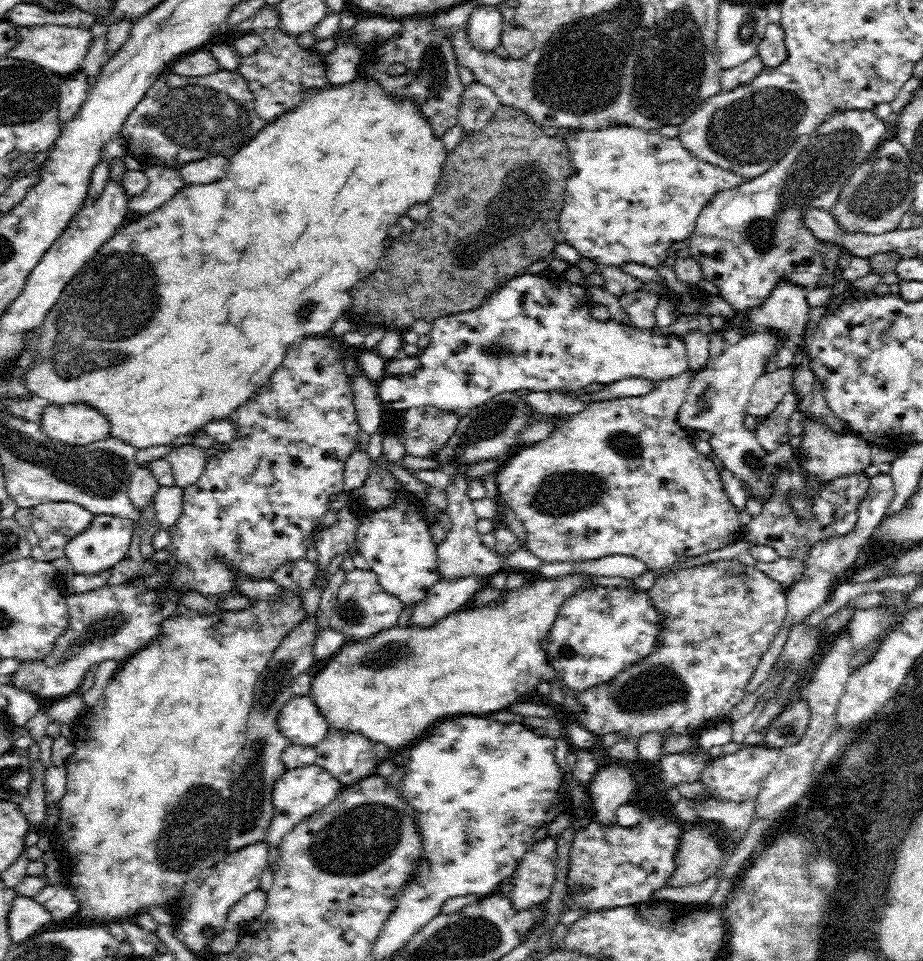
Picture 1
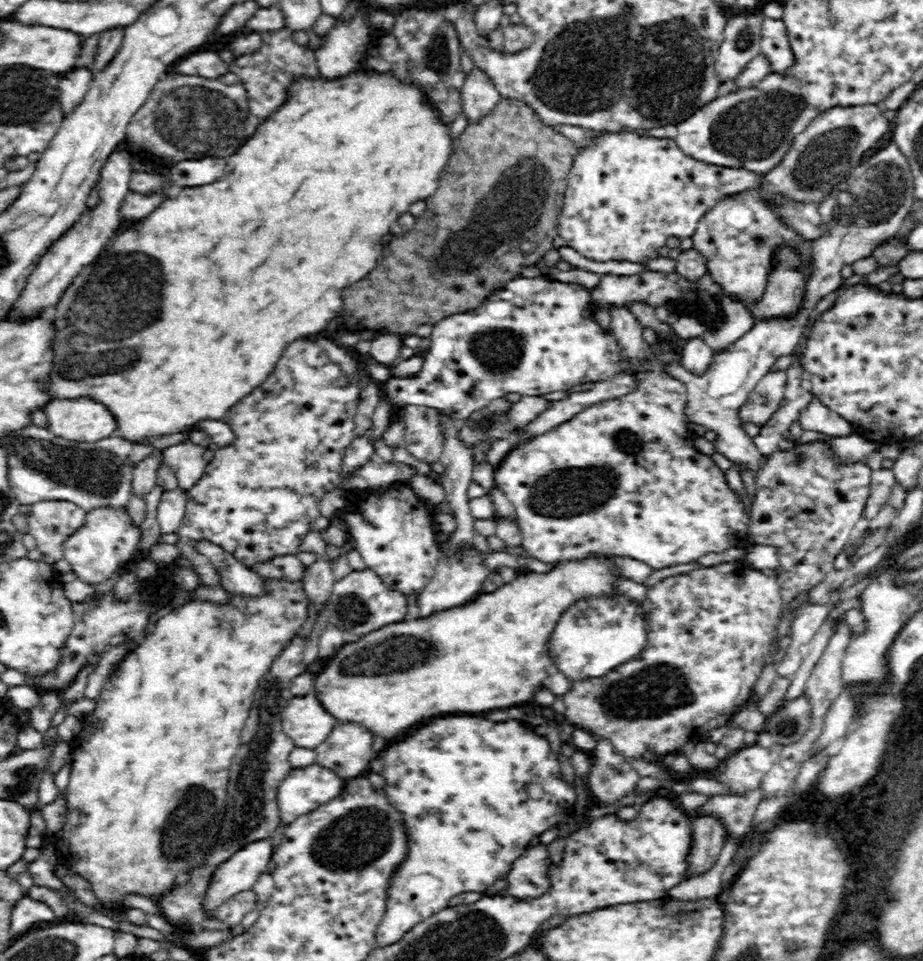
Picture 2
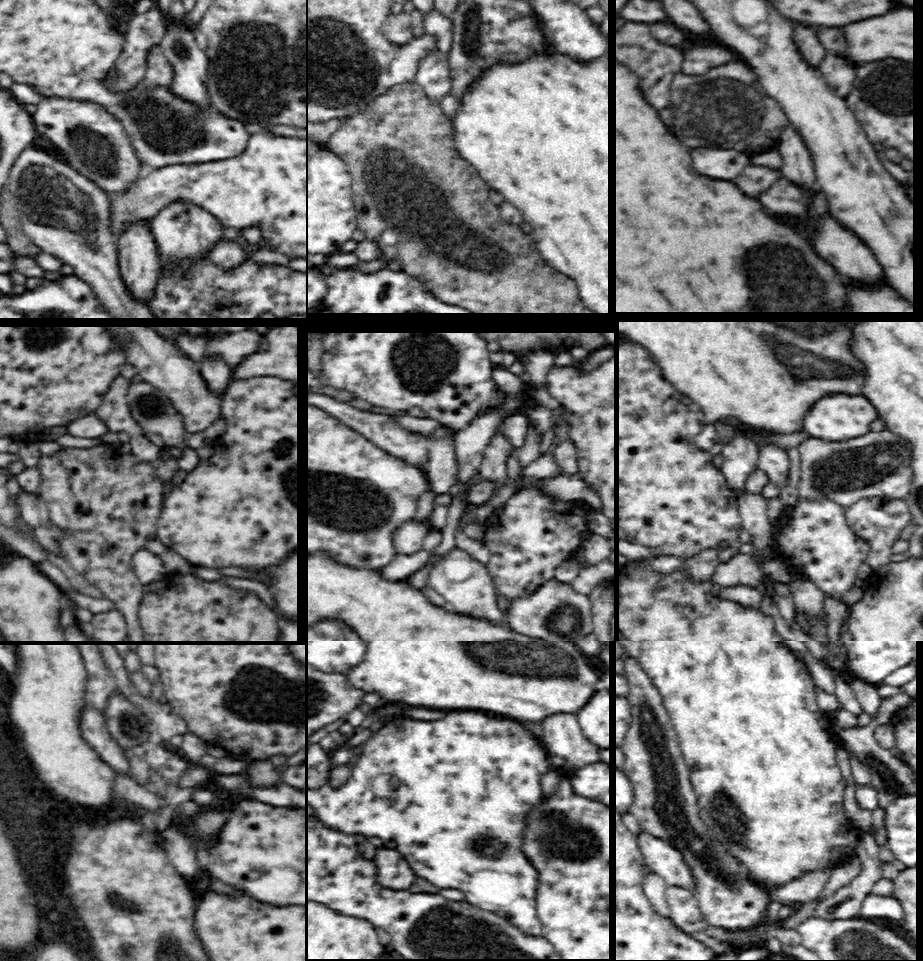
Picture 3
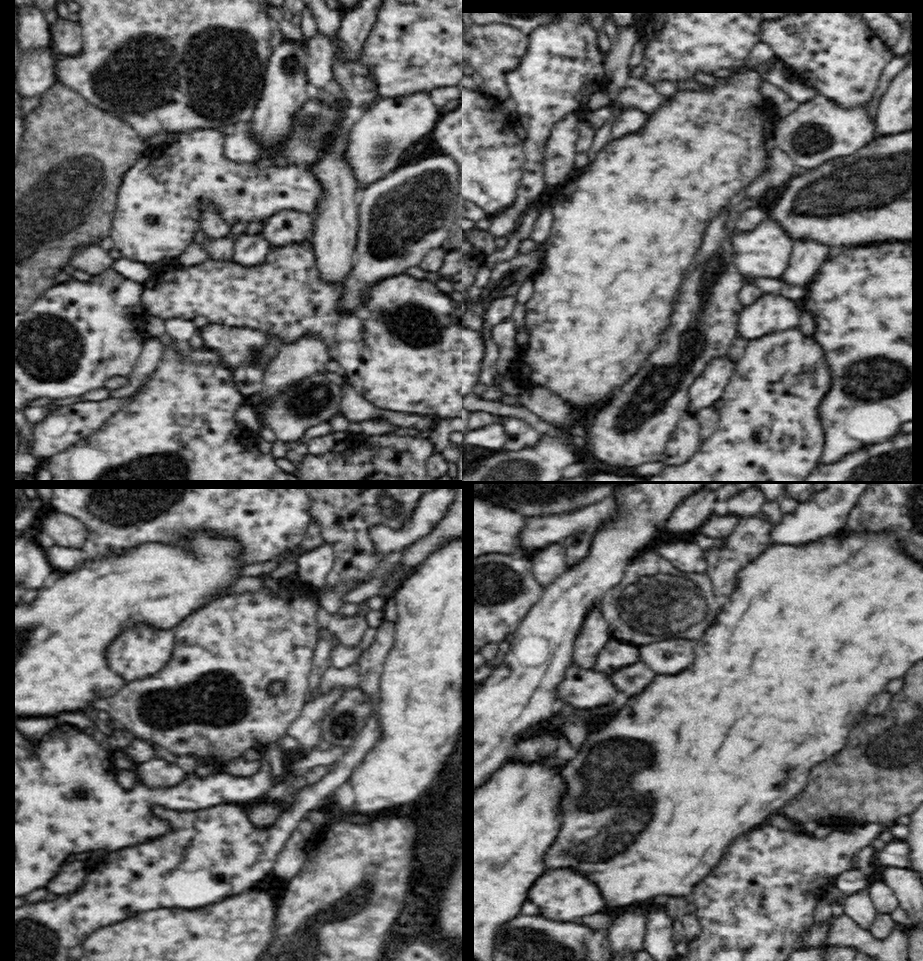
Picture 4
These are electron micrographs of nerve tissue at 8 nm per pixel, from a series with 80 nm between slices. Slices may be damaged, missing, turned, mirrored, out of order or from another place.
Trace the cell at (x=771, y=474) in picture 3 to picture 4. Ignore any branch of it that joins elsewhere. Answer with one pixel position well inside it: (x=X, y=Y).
(x=627, y=936)

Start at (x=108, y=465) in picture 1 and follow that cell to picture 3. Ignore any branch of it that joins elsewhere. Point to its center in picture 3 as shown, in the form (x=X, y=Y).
(x=846, y=471)

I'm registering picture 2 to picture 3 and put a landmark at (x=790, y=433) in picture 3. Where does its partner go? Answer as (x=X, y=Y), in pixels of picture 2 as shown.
(x=135, y=432)

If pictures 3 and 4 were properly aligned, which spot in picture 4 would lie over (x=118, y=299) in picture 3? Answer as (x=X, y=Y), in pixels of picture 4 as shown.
(x=355, y=300)

